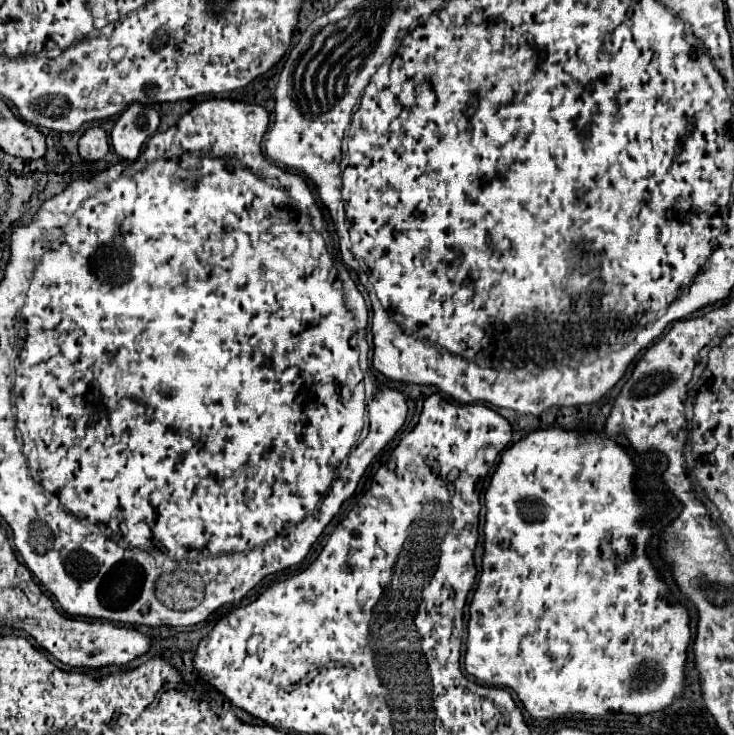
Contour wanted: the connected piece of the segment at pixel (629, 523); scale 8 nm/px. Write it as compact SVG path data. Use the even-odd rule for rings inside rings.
M551 427L551 429L543 429L543 431L535 431L531 435L527 435L525 439L513 443L503 455L501 455L501 461L499 461L499 467L495 469L493 477L491 477L491 485L485 493L485 505L487 505L487 521L485 521L485 557L483 557L483 571L481 571L481 579L477 583L477 589L473 593L473 599L471 599L471 607L469 607L469 625L467 625L467 655L465 655L465 671L473 677L477 677L479 681L487 683L487 685L495 685L495 687L509 687L511 691L517 693L519 701L523 703L523 707L527 709L527 713L535 719L547 719L547 717L557 717L557 715L565 715L565 713L587 713L587 715L593 715L593 717L599 717L599 715L605 715L609 711L615 711L615 713L635 713L635 715L645 715L645 713L653 713L653 711L661 711L665 709L667 705L673 703L675 697L681 697L683 693L683 663L687 659L687 645L689 645L689 639L691 639L691 631L689 631L689 613L683 605L679 603L671 603L671 593L669 593L669 587L659 579L659 571L653 571L653 565L651 561L647 559L647 553L645 553L645 547L643 547L643 553L639 553L639 549L635 549L635 553L631 557L617 557L617 555L611 555L611 559L607 559L601 551L601 543L603 545L613 545L613 537L623 537L625 533L619 533L619 531L629 531L629 535L651 535L651 529L641 525L639 519L651 509L651 505L655 507L663 507L665 501L661 495L647 495L647 503L639 503L637 501L637 495L635 495L635 487L633 487L633 477L637 473L637 467L633 465L631 457L627 455L627 451L623 447L619 447L613 439L605 439L605 437L597 437L597 435L591 435L591 437L579 437L577 433L569 433L569 431L563 431L559 427Z

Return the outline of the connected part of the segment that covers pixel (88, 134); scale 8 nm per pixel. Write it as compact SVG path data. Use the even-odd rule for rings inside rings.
M101 127L87 129L79 139L79 155L85 161L99 161L109 151L109 139Z

